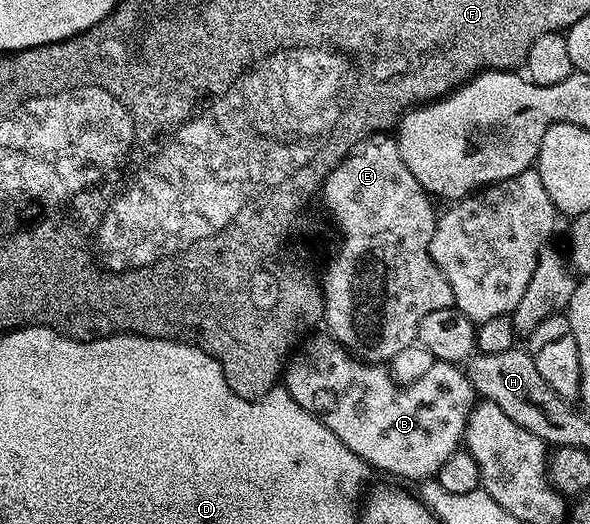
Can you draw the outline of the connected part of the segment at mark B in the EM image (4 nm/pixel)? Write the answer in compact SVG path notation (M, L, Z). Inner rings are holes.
M313 333L292 352L283 372L283 387L303 409L307 409L370 468L398 475L401 479L425 481L462 446L469 412L475 406L475 392L468 374L460 366L435 361L431 369L414 383L399 385L390 368L366 363L346 351L332 335Z

